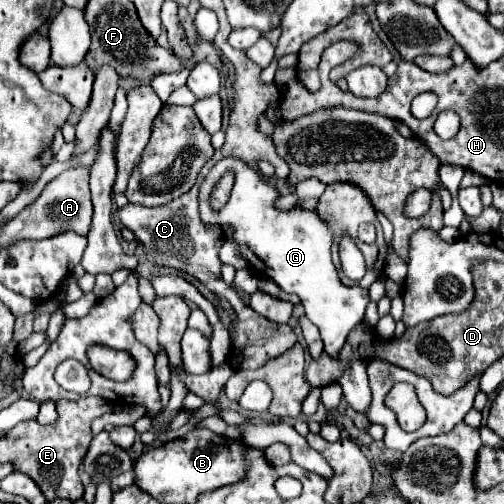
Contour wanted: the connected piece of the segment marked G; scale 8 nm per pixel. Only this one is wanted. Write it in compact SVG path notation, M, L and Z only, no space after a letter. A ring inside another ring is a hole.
M223 158L209 172L199 190L199 210L201 218L207 224L233 224L233 240L239 244L241 254L247 258L249 268L255 276L271 278L279 284L281 290L297 294L307 318L319 328L325 352L337 356L341 346L347 340L351 328L363 320L365 306L369 302L369 292L353 286L347 288L341 284L337 270L331 262L331 232L317 218L315 212L305 212L291 208L279 212L273 208L273 202L279 198L277 190L265 182L265 178L245 162L237 158ZM233 170L235 184L227 204L221 210L211 208L211 192L215 182L223 178L225 172Z

